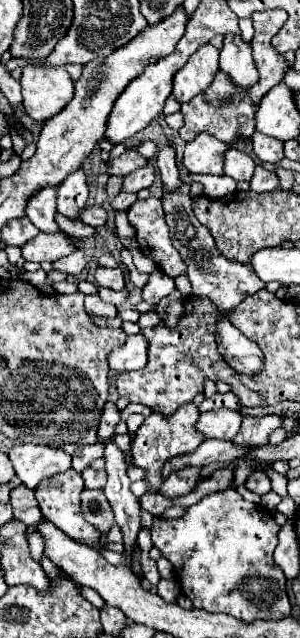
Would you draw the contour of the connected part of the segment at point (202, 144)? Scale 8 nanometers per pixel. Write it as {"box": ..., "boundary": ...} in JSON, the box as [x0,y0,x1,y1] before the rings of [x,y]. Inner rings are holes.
{"box":[183,133,229,175],"boundary":[[[199,133],[191,143],[185,145],[183,163],[191,173],[223,175],[223,159],[229,147],[211,135]]]}

